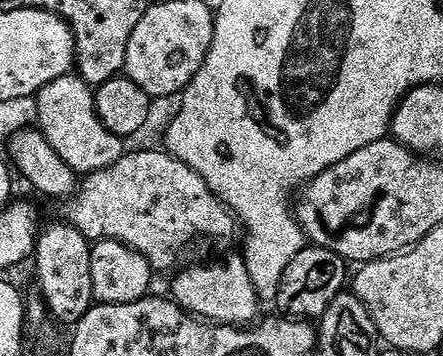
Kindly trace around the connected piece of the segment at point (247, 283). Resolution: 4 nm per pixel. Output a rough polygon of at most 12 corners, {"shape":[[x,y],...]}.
{"shape":[[242,255],[174,273],[170,299],[220,326],[250,326],[261,301]]}

